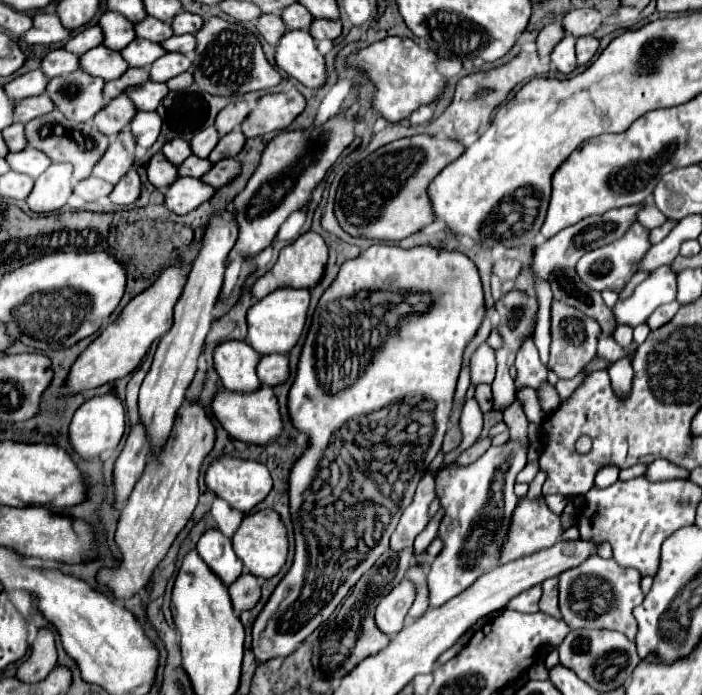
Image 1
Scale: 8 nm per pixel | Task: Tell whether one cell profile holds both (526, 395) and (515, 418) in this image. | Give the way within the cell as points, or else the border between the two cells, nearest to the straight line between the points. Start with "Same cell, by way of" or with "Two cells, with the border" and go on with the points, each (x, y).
Two cells, with the border (516, 398), (519, 398), (519, 400), (523, 403), (525, 415), (530, 424)

